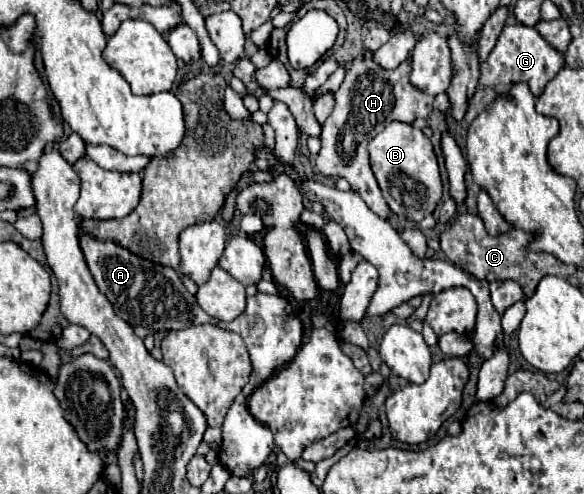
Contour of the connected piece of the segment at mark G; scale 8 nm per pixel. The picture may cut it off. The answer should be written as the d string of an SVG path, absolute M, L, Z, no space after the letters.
M506 25L498 37L496 47L490 51L488 59L480 63L480 85L496 87L496 85L514 85L526 83L534 97L540 97L546 83L564 67L564 55L552 49L546 39L534 29L526 25Z

